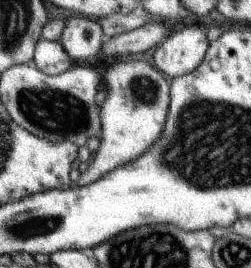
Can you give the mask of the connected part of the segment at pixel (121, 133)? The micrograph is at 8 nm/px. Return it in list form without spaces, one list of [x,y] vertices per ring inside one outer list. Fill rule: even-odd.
[[[123,57],[116,60],[106,67],[101,76],[105,99],[98,109],[101,130],[99,147],[88,161],[87,168],[79,174],[74,183],[77,186],[93,183],[103,174],[131,162],[159,139],[164,126],[169,101],[169,79],[141,59]]]

